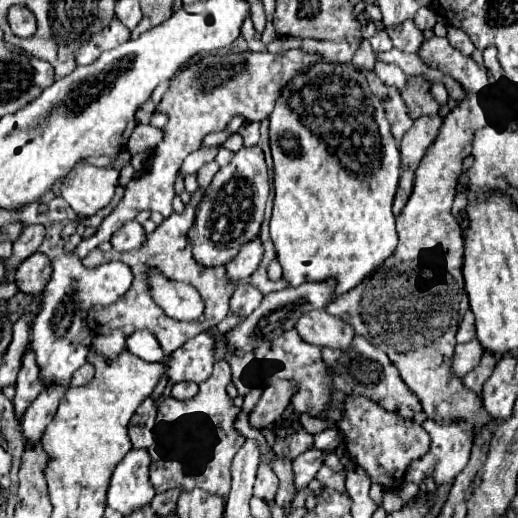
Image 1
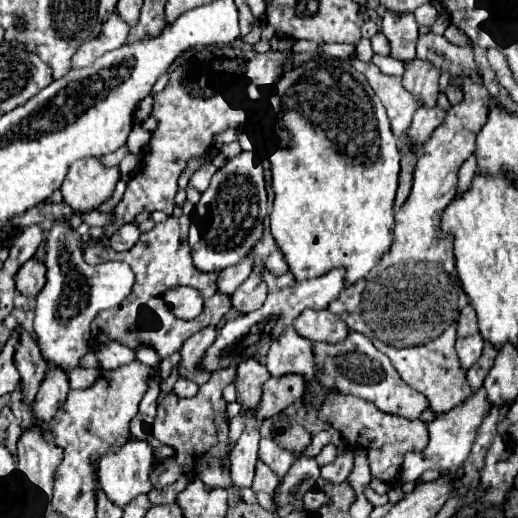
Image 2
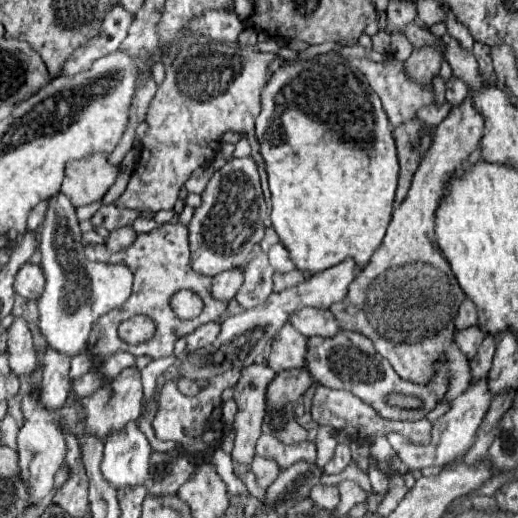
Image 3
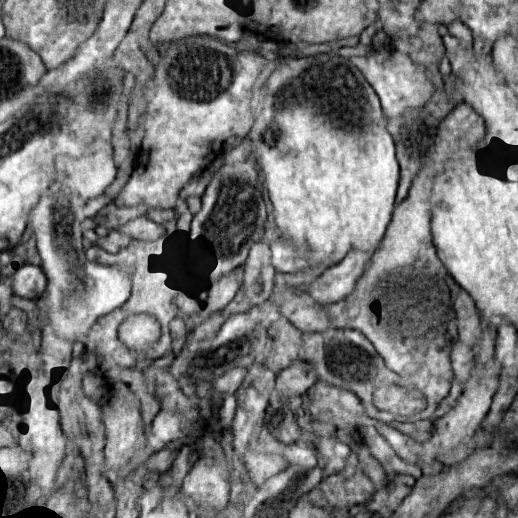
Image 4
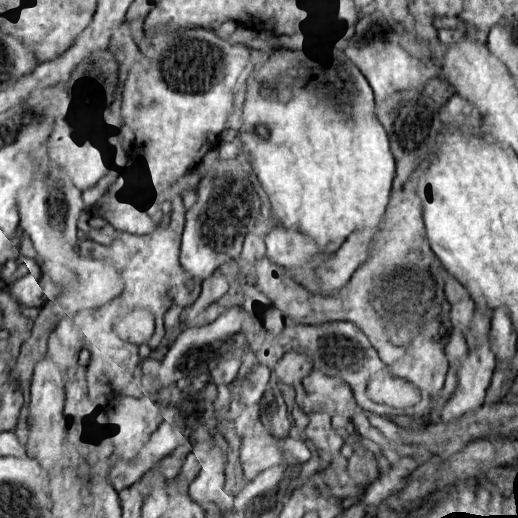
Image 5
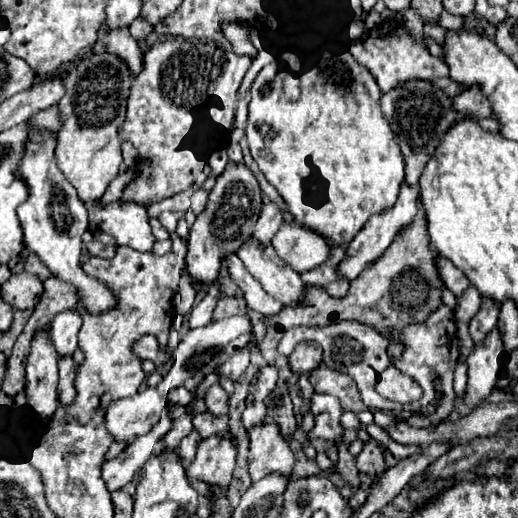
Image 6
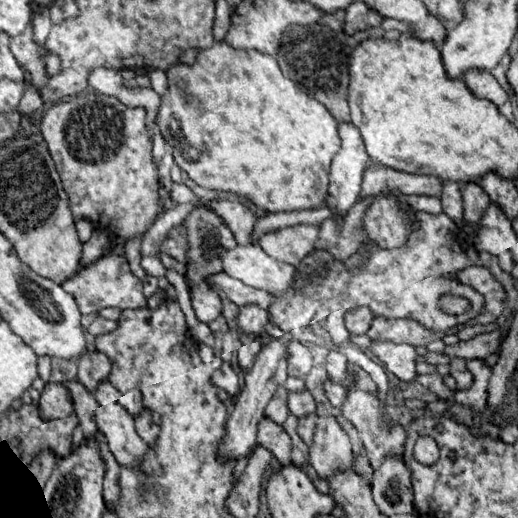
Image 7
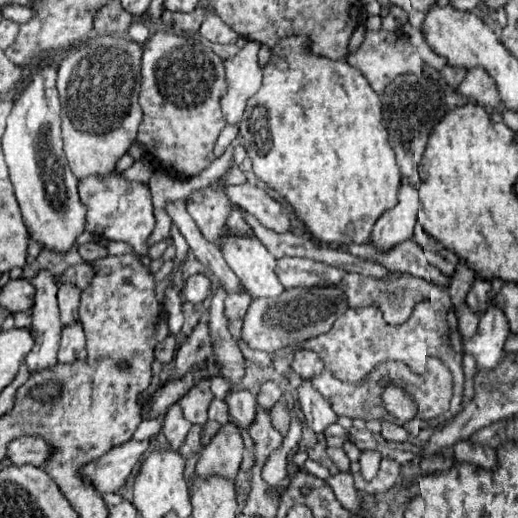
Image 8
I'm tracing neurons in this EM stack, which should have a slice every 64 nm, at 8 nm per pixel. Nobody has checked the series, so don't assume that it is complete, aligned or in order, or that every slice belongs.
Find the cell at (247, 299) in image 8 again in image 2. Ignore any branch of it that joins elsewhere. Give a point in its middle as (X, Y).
(194, 349)

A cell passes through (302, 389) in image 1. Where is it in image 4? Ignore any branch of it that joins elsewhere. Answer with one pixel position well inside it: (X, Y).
(287, 338)

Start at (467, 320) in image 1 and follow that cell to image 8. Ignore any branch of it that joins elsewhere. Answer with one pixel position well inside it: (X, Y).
(409, 259)

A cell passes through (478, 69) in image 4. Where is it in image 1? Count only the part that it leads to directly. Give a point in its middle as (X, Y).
(517, 160)

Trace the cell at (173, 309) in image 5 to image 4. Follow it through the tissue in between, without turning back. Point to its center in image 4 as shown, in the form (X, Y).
(177, 327)

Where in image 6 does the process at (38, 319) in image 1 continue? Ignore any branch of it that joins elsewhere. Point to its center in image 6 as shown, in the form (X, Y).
(54, 219)

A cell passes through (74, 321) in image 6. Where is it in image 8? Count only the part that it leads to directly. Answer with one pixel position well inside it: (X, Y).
(69, 297)

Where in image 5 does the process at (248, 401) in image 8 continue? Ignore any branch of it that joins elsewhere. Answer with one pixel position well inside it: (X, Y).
(248, 424)

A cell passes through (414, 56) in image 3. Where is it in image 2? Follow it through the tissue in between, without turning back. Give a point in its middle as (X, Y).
(421, 77)

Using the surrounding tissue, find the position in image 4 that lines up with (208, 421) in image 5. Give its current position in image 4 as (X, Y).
(214, 429)

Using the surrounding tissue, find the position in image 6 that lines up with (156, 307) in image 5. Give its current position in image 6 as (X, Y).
(161, 323)

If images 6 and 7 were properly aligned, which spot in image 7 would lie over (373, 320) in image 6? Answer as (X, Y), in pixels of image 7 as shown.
(383, 266)

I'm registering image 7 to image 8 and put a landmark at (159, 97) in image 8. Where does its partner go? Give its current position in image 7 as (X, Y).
(79, 162)

